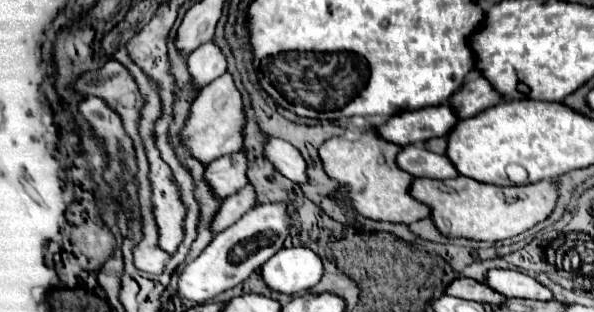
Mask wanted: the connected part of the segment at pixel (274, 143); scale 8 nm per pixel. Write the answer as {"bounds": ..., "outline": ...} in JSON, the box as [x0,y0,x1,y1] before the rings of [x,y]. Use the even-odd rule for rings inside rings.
{"bounds":[265,136,307,184],"outline":[[[267,136],[267,138],[269,138],[265,146],[267,160],[271,160],[271,164],[289,180],[297,184],[305,184],[307,162],[303,160],[303,156],[299,156],[299,150],[281,138],[273,138],[273,136]]]}

